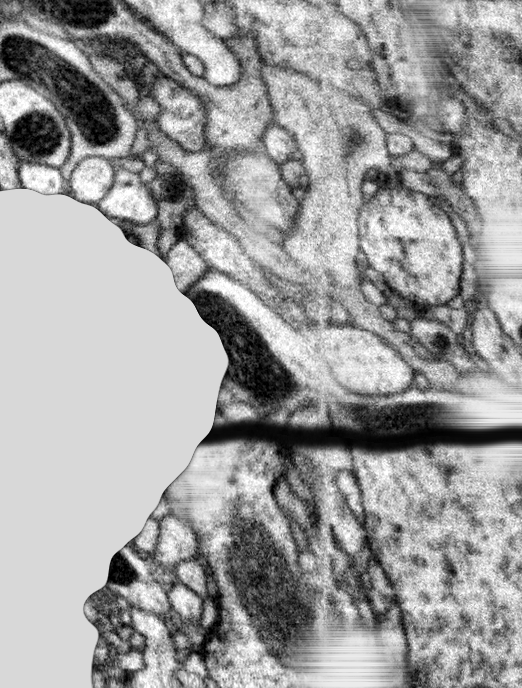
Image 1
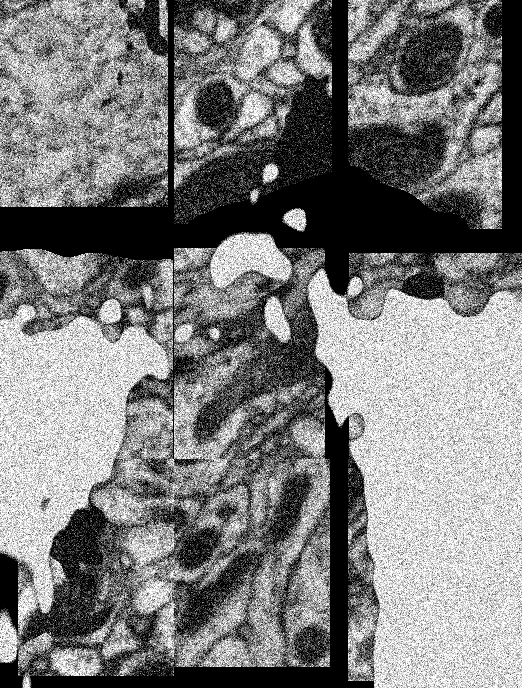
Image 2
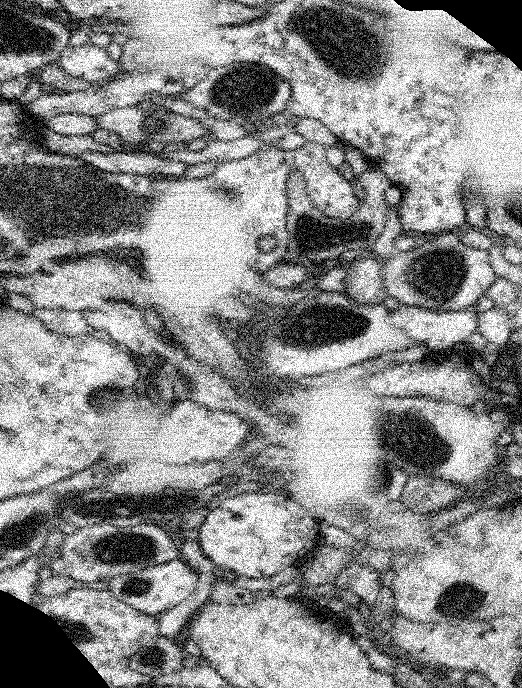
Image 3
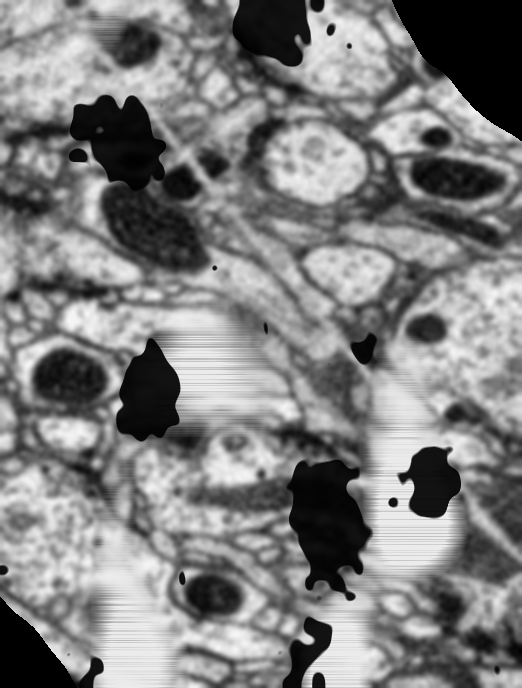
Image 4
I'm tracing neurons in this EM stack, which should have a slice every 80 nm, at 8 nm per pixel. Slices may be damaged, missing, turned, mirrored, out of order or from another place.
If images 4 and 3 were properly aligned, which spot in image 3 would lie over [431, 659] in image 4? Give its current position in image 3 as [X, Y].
[21, 78]

